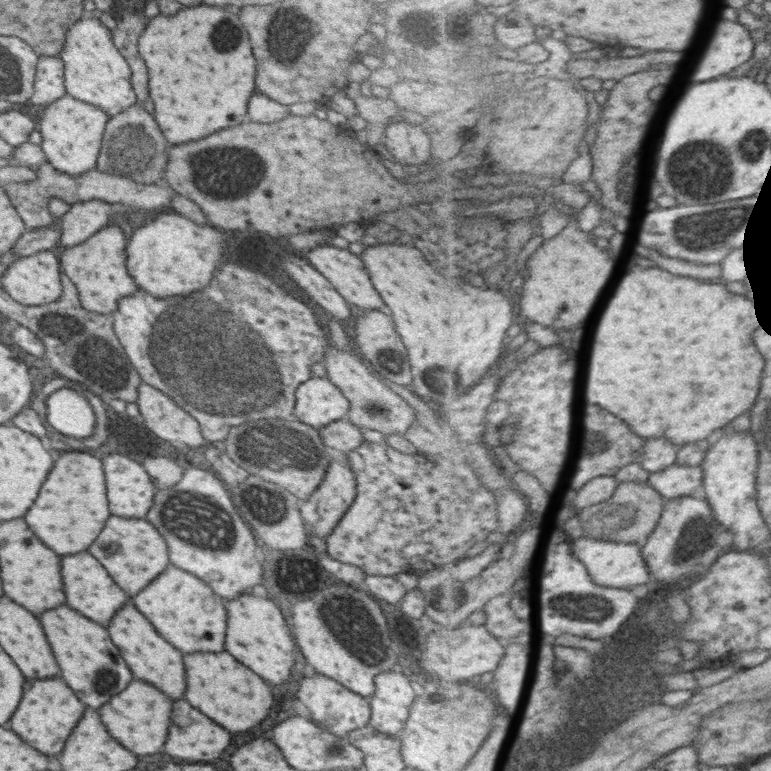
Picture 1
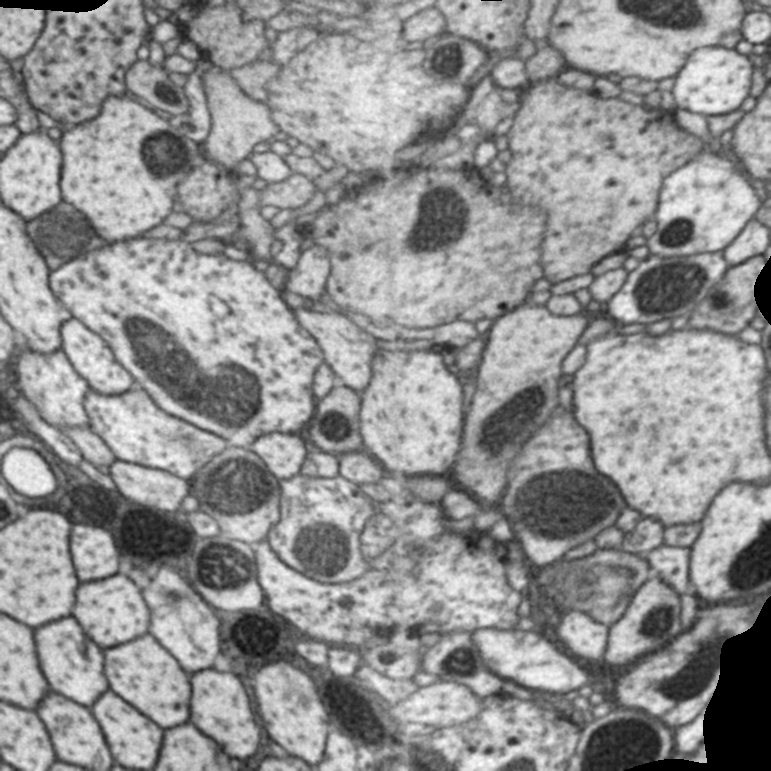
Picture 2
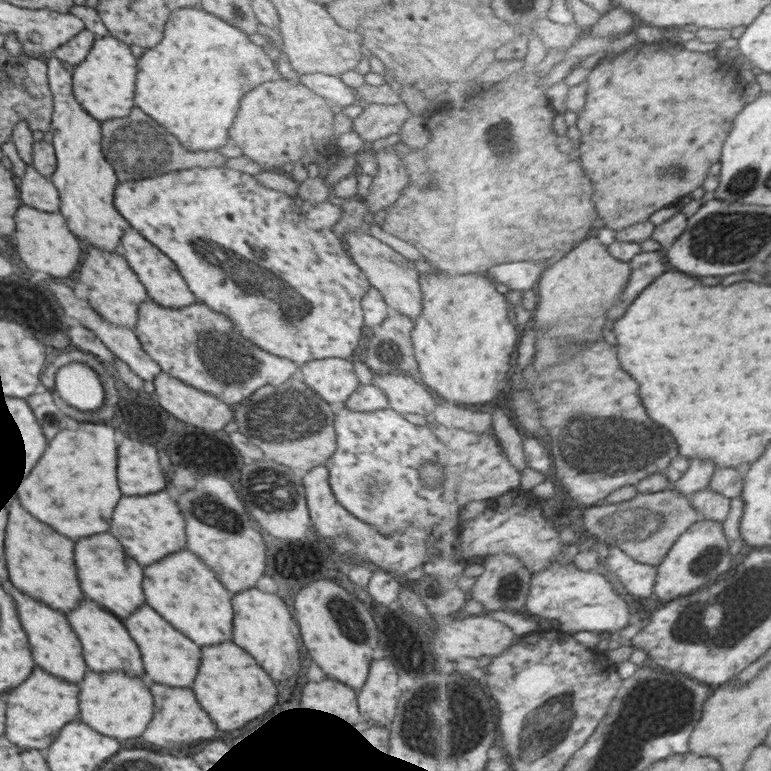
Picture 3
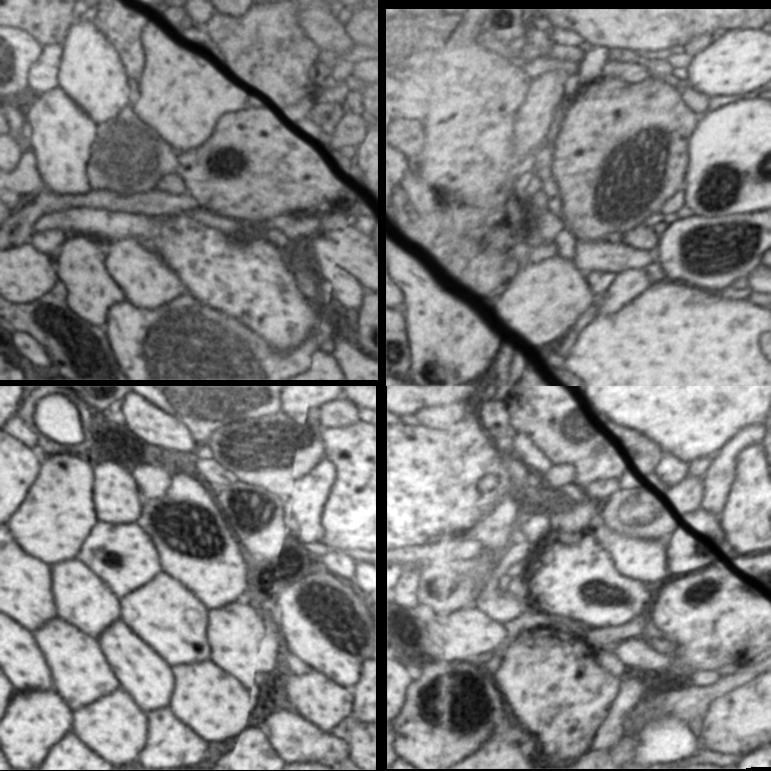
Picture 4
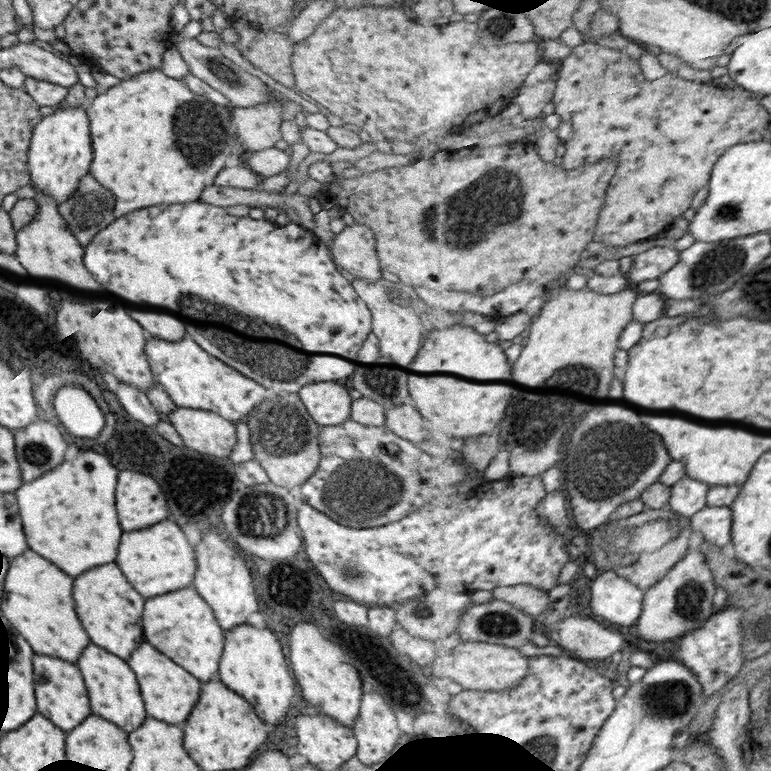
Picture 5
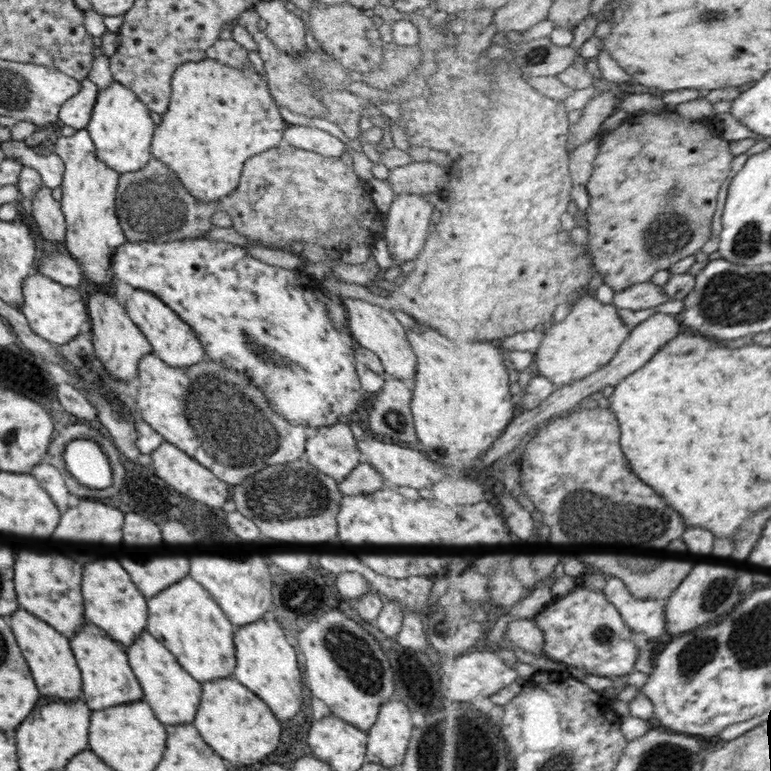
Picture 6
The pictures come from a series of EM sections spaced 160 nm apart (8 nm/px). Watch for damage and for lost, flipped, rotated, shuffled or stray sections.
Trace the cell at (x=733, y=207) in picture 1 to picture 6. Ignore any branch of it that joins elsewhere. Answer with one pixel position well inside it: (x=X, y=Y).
(x=729, y=301)

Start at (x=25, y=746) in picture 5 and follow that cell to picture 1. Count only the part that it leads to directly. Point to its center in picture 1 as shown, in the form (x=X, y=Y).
(x=48, y=710)

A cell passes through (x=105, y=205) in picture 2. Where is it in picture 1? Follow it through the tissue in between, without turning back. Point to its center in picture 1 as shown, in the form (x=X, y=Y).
(x=201, y=67)

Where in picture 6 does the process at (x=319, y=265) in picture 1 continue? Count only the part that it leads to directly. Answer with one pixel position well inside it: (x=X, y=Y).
(x=374, y=328)

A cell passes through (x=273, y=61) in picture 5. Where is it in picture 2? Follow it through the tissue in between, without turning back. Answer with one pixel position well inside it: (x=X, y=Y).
(x=252, y=79)

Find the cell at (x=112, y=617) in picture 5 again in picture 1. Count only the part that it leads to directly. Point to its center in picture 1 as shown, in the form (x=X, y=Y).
(x=86, y=587)

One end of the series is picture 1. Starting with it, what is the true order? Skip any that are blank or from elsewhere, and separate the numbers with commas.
1, 4, 6, 3, 2, 5

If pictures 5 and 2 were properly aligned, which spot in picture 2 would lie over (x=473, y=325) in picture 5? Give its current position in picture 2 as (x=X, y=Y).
(x=427, y=355)

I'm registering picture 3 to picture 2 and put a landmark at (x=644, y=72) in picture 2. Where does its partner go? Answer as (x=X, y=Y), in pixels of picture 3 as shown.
(x=718, y=24)

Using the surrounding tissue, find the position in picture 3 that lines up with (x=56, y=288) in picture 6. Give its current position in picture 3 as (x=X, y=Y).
(x=49, y=221)

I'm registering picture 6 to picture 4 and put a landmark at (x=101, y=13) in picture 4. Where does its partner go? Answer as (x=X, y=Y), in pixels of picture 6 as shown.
(x=130, y=55)

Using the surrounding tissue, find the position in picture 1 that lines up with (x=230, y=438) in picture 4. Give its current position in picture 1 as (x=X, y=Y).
(x=244, y=439)

